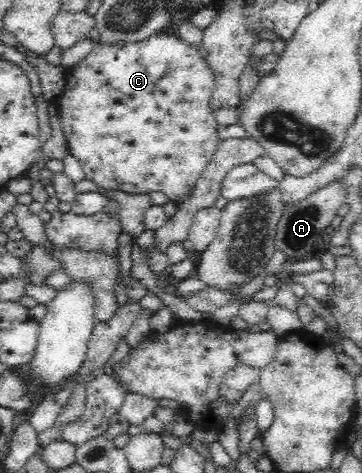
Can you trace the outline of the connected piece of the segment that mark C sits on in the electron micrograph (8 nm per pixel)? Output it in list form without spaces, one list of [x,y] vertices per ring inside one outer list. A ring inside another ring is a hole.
[[[164,34],[150,36],[141,42],[122,43],[116,42],[112,45],[99,43],[78,65],[70,68],[66,74],[66,88],[64,92],[56,98],[55,103],[62,123],[62,133],[66,139],[67,153],[72,155],[84,169],[88,180],[105,189],[120,190],[128,194],[138,194],[140,192],[164,192],[167,199],[180,204],[182,200],[188,198],[194,184],[200,179],[201,173],[214,157],[219,138],[216,133],[218,125],[214,114],[209,106],[211,95],[214,93],[215,83],[213,71],[209,64],[205,62],[200,51],[186,42],[183,42],[176,35],[166,36]]]

